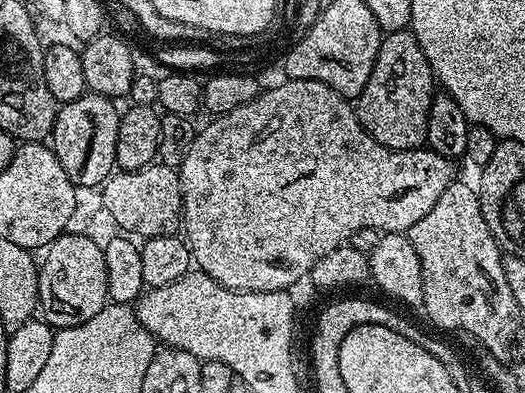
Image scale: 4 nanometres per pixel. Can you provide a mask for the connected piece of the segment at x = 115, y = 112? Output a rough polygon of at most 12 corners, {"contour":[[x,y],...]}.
{"contour":[[59,105],[52,149],[75,187],[115,173],[120,110]]}

